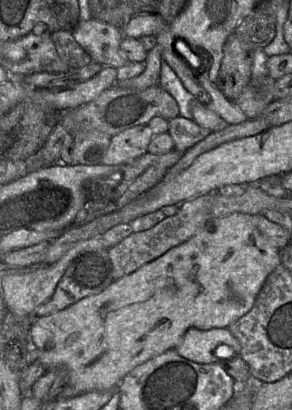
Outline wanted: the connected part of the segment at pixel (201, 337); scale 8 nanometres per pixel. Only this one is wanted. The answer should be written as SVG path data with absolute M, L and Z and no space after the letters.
M190 328L175 349L180 356L199 364L220 363L226 355L228 359L240 355L240 343L228 328Z

